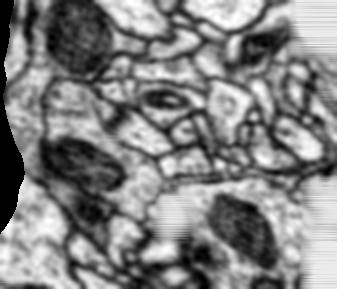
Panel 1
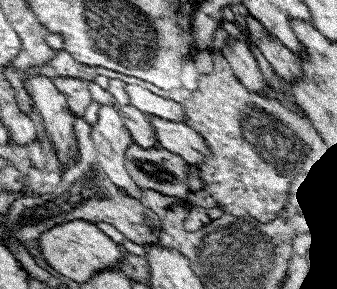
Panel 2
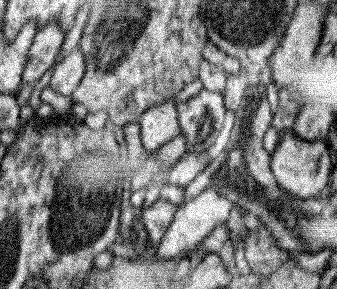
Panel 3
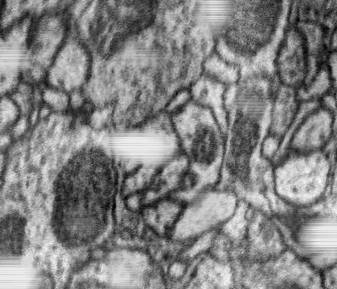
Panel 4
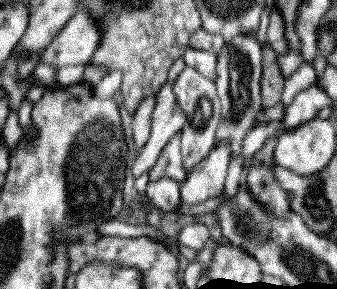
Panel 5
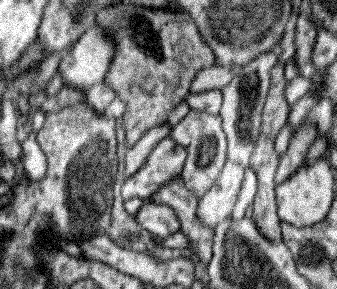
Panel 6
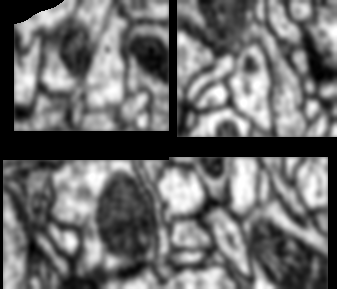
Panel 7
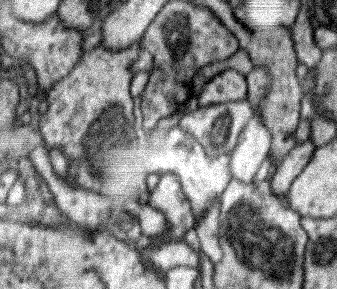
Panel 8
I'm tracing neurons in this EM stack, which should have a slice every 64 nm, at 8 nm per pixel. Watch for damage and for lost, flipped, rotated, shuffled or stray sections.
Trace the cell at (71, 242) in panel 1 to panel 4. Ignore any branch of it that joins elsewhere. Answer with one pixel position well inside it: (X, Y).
(48, 37)

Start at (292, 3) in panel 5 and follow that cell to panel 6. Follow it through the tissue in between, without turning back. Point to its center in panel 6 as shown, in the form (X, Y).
(306, 35)

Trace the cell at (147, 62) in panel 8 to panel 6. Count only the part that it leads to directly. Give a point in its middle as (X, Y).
(100, 97)

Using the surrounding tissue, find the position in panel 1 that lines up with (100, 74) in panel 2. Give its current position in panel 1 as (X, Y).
(242, 176)

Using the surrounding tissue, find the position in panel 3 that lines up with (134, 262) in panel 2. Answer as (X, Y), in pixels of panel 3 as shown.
(287, 106)

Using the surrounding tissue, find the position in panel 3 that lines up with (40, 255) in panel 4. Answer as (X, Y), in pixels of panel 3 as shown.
(35, 261)

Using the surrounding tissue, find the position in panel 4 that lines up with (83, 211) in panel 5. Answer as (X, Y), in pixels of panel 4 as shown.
(76, 223)

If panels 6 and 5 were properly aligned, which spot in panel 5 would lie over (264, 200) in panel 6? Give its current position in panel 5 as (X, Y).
(262, 160)

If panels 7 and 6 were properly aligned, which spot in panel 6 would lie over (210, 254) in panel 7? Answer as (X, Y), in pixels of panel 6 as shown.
(173, 246)

